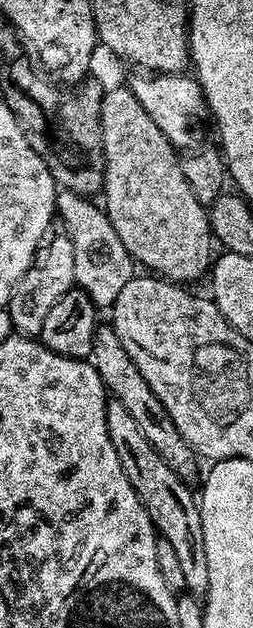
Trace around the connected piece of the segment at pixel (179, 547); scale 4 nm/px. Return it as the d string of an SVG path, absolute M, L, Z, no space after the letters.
M108 401L105 412L105 428L109 428L109 440L121 468L133 484L141 504L147 509L149 520L160 538L169 540L181 563L185 575L186 591L196 596L206 595L209 588L209 556L205 556L205 532L201 524L201 512L196 495L191 495L191 486L175 474L173 468L158 454L141 427L133 420L132 413L119 401Z

